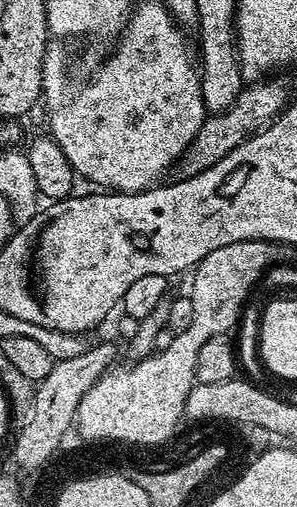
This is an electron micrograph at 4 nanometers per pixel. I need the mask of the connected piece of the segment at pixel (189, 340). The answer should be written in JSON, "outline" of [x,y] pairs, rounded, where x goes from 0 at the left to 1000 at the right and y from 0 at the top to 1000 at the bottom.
{"outline":[[[818,473],[737,487],[727,495],[710,495],[707,503],[684,509],[650,542],[650,566],[636,572],[653,607],[653,627],[643,643],[616,657],[593,657],[576,680],[542,694],[519,694],[495,700],[481,710],[438,718],[434,730],[370,726],[340,746],[320,753],[316,761],[276,783],[283,793],[273,799],[276,826],[286,830],[279,848],[300,862],[323,862],[333,874],[347,874],[370,860],[434,862],[448,868],[478,870],[488,882],[512,882],[579,868],[589,854],[582,838],[589,830],[620,824],[626,787],[660,759],[660,736],[667,720],[670,692],[700,669],[724,661],[771,657],[801,637],[825,594],[865,554],[889,548],[906,525],[923,521],[929,485],[916,477]]]}

